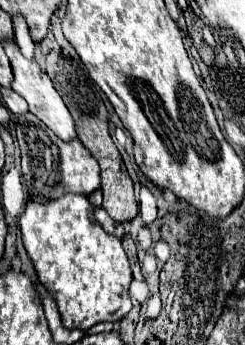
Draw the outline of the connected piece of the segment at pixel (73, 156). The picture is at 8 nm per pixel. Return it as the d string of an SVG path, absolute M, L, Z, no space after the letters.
M26 113L18 121L16 139L22 151L22 177L26 183L26 191L32 199L50 201L66 193L80 193L90 197L96 189L100 189L98 161L90 155L90 151L86 151L86 147L78 139L72 139L68 143L62 141L32 113Z

